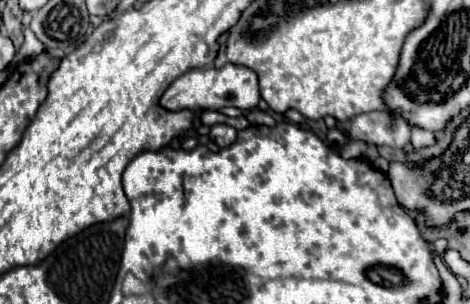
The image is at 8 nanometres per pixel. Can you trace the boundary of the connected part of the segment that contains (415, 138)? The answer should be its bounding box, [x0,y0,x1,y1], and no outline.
[412,128,436,150]

